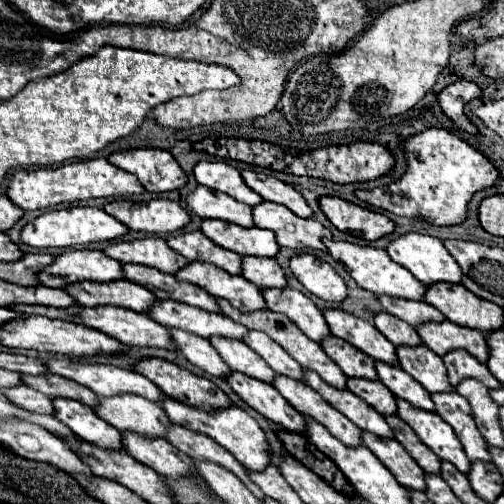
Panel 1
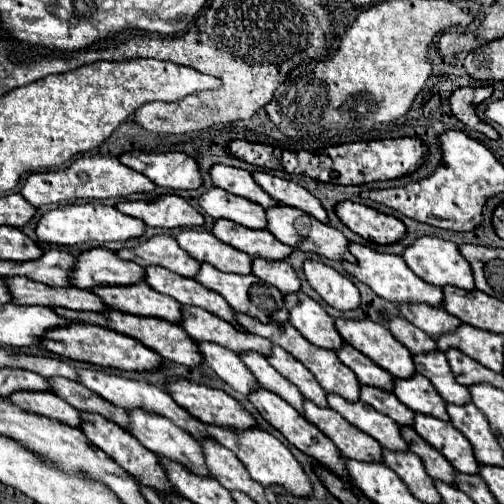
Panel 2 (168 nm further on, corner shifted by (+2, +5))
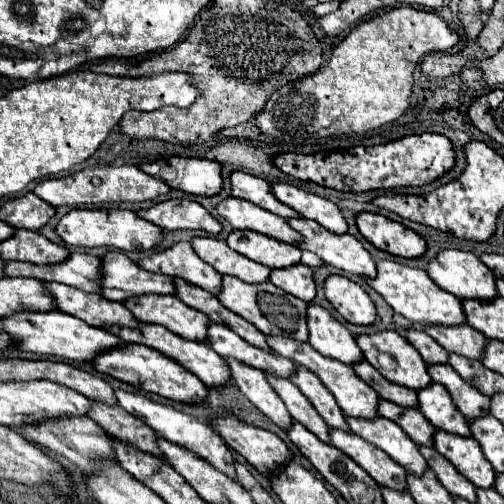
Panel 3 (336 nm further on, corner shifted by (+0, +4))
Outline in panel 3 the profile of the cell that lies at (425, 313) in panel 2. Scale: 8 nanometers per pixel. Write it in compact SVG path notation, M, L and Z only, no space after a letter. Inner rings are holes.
M467 323L463 325L453 325L453 327L439 327L439 325L427 325L425 331L429 333L429 337L433 337L445 351L449 353L459 353L463 357L469 359L481 359L483 353L483 345L487 343L487 337L483 337L481 333L477 333L473 327L469 327Z

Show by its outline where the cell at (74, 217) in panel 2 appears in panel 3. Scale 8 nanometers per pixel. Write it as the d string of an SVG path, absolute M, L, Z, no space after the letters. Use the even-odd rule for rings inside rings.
M71 209L55 227L57 235L73 247L113 247L123 251L147 251L161 241L161 229L125 209Z

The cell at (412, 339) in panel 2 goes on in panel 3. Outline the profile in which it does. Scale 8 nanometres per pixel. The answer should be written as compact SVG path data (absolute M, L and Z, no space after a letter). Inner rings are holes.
M407 329L407 341L421 353L421 357L425 359L425 363L447 363L449 353L437 343L433 341L425 331L419 329Z

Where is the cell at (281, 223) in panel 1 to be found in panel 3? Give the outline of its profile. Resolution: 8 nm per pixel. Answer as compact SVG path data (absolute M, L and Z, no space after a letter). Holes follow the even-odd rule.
M303 217L287 219L287 223L301 233L303 241L297 243L301 251L311 251L317 257L321 257L325 263L333 267L341 267L343 271L357 273L357 275L369 275L375 277L375 261L367 253L367 249L349 233L335 235L327 229L323 229L319 223Z

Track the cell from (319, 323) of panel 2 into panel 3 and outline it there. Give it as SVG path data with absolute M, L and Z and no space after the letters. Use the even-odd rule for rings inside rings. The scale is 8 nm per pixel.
M315 303L307 305L307 327L309 327L309 343L321 355L343 361L347 365L353 365L355 361L363 359L363 353L357 347L353 335L323 307Z

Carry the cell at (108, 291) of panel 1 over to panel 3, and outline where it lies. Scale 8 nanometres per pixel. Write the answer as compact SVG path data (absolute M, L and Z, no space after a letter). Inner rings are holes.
M137 295L123 301L123 305L141 323L163 325L169 331L193 341L207 339L207 315L187 307L175 295Z

